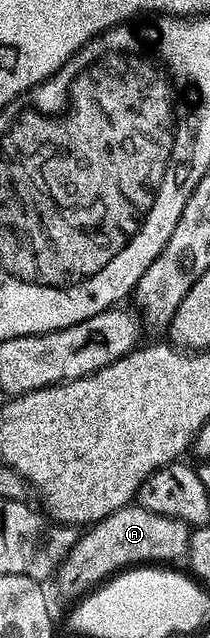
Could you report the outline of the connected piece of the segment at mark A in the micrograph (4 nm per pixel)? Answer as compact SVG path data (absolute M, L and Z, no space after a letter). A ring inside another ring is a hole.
M128 505L106 515L99 523L90 524L78 536L71 552L57 572L59 587L67 595L83 597L104 581L136 565L171 565L174 559L182 560L187 553L192 528L180 519L149 513L149 509Z

